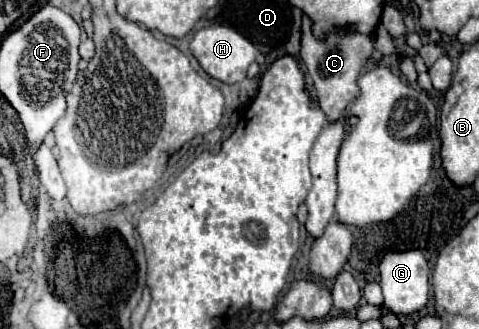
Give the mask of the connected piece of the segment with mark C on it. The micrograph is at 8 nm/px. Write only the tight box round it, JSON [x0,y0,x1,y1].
[301,16,373,122]

